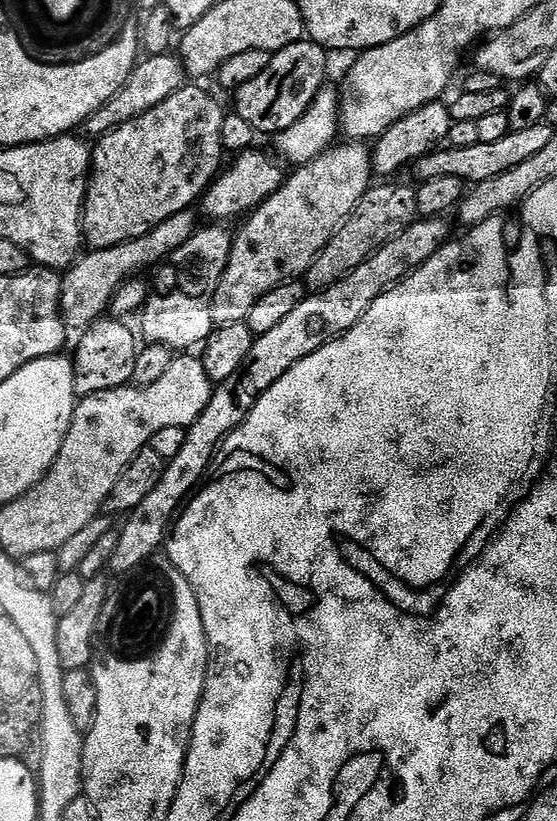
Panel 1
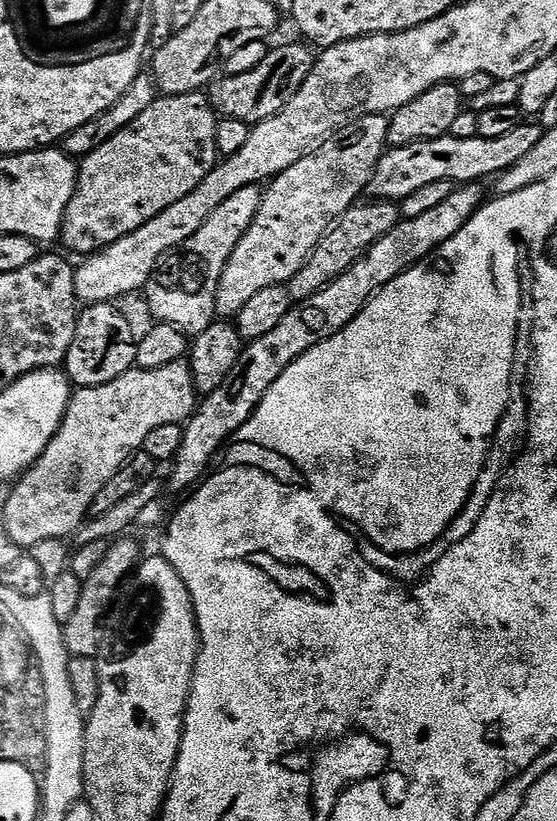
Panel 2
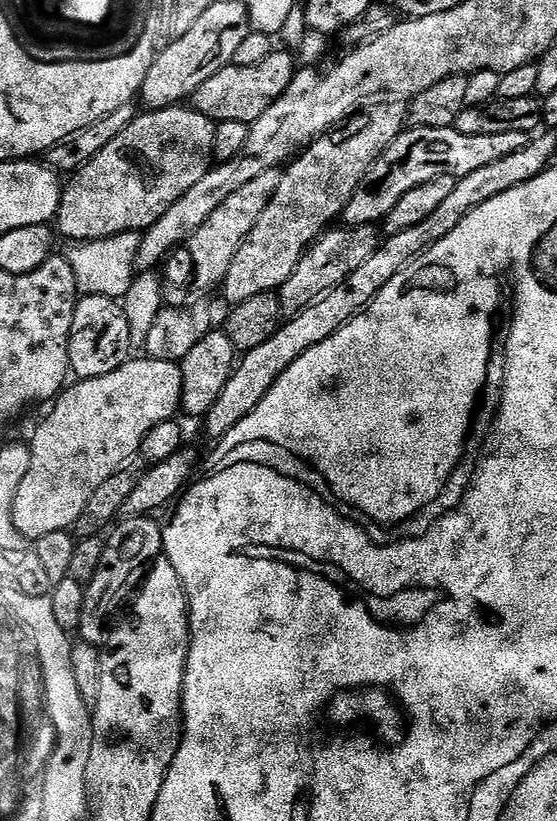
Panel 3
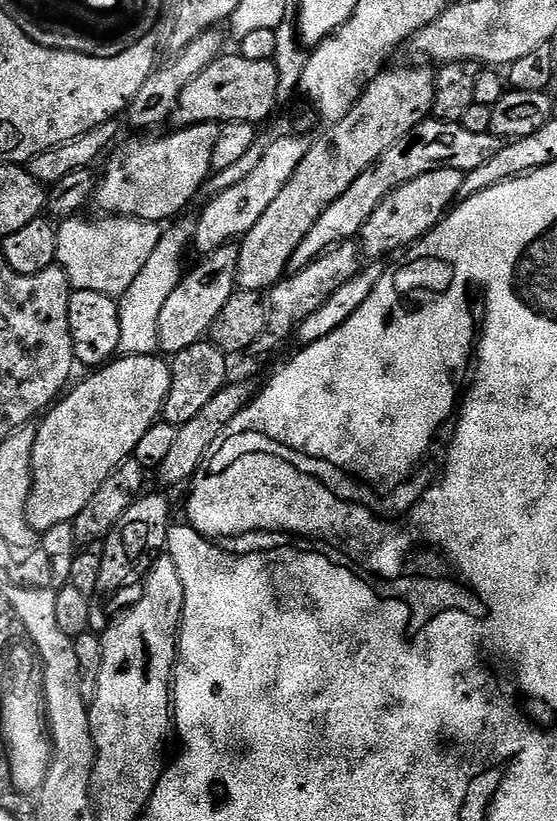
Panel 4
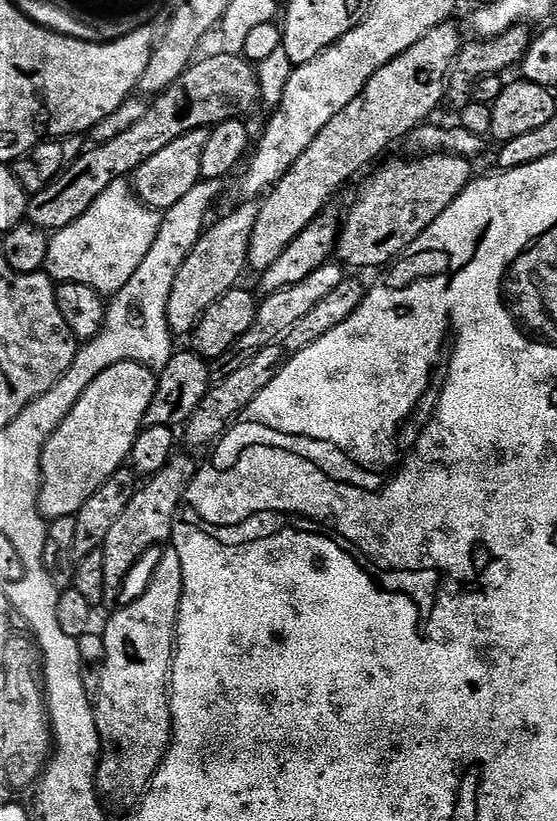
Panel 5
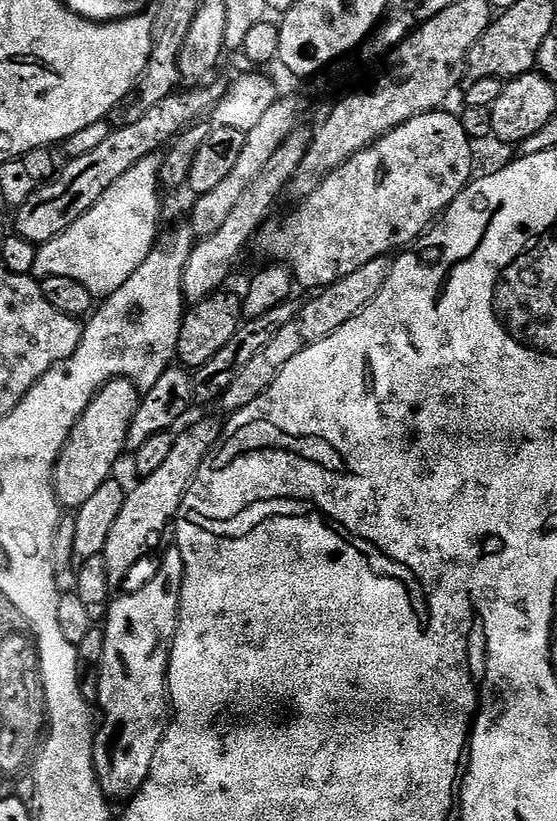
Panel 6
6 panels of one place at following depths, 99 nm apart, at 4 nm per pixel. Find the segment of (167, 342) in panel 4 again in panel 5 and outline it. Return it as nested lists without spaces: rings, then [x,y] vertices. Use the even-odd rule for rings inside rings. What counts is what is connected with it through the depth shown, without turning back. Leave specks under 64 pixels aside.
[[[252,202],[241,203],[241,208],[222,217],[216,225],[205,227],[204,234],[198,238],[194,250],[190,250],[190,258],[182,262],[182,270],[174,278],[174,290],[170,290],[170,302],[166,306],[168,328],[173,337],[191,337],[198,326],[202,314],[222,294],[241,283],[240,275],[248,268],[248,251],[250,238],[254,234],[254,222],[258,222],[259,207]]]

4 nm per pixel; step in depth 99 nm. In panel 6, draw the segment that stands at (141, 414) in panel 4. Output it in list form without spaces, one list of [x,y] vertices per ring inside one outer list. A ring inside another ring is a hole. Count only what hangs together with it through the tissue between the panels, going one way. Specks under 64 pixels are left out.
[[[112,380],[97,392],[96,397],[86,406],[80,421],[74,426],[70,438],[56,463],[52,485],[56,498],[65,509],[75,510],[98,491],[102,482],[113,479],[116,463],[126,452],[130,422],[140,404],[141,393],[130,380]]]

